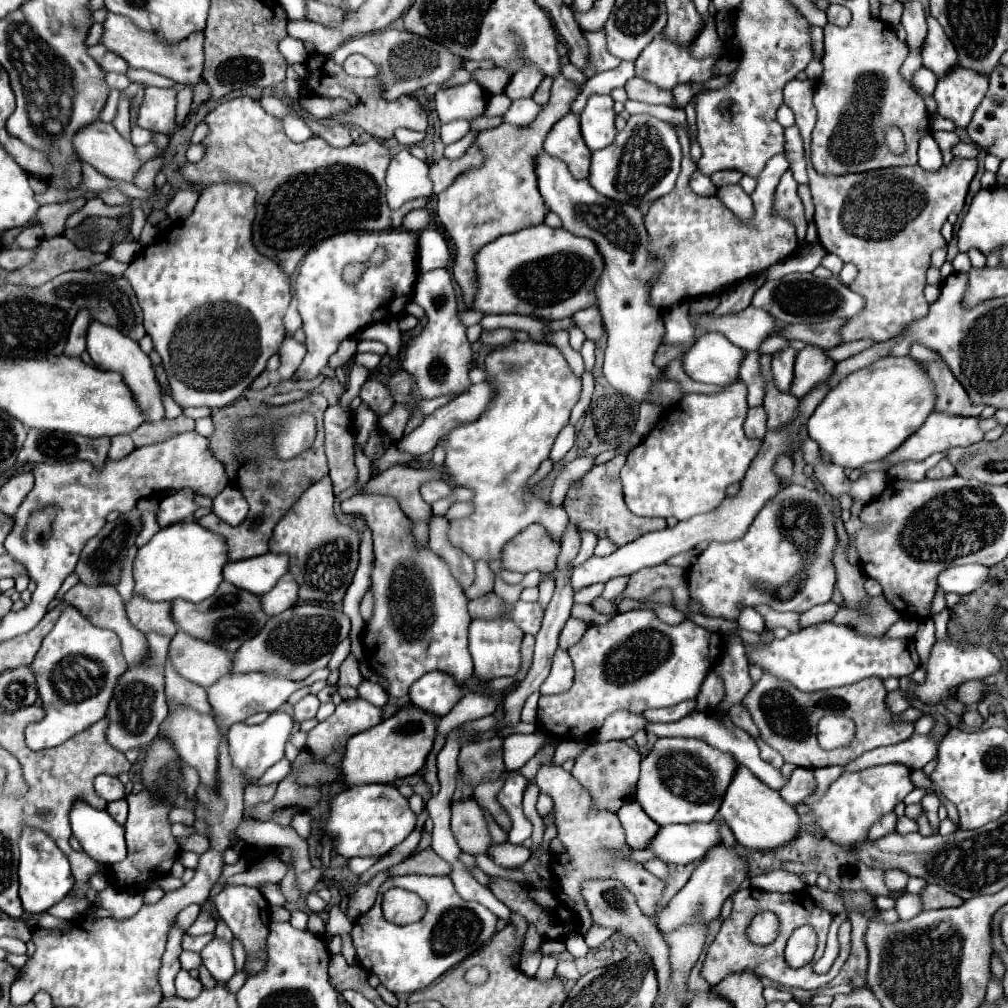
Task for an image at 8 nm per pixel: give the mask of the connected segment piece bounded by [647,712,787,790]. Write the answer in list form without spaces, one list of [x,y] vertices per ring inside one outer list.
[[[693,712],[693,714],[681,718],[679,722],[673,722],[673,724],[651,724],[651,726],[647,728],[647,732],[653,732],[653,734],[657,734],[657,736],[679,736],[679,738],[697,738],[697,740],[703,740],[703,742],[707,742],[709,746],[713,746],[713,748],[717,748],[717,750],[721,750],[721,752],[733,754],[739,764],[747,766],[757,778],[761,778],[761,782],[769,784],[769,786],[775,788],[775,790],[781,790],[781,788],[785,786],[785,782],[787,782],[787,778],[781,774],[781,770],[777,770],[775,766],[771,766],[771,764],[767,764],[765,760],[761,760],[759,748],[757,748],[755,740],[753,740],[747,732],[743,732],[741,728],[735,728],[735,726],[731,724],[731,720],[729,720],[727,716],[723,716],[723,714]]]

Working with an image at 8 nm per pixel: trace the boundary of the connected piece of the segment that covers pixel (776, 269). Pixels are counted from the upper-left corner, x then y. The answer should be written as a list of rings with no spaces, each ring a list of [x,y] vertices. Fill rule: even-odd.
[[[815,242],[815,248],[813,248],[813,252],[811,252],[809,256],[805,256],[805,258],[793,258],[793,256],[791,256],[791,258],[785,258],[785,260],[773,264],[773,266],[769,268],[767,280],[783,278],[783,276],[787,276],[787,274],[791,274],[791,272],[813,272],[815,266],[819,266],[819,262],[821,262],[821,258],[823,258],[825,254],[827,254],[827,252],[823,250],[823,246],[819,246],[819,242]]]

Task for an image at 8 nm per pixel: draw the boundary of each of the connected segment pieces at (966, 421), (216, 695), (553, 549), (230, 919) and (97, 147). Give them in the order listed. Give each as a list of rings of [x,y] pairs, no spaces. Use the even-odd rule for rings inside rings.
[[[929,414],[929,418],[923,422],[923,426],[917,430],[917,434],[909,436],[897,450],[893,450],[893,454],[889,454],[889,458],[883,458],[887,468],[893,468],[897,464],[903,464],[907,460],[915,460],[921,462],[925,458],[929,458],[935,452],[945,452],[953,446],[969,446],[975,442],[983,440],[983,430],[979,428],[979,418],[965,418],[965,416],[949,416],[949,414]]]
[[[329,668],[317,670],[313,672],[307,680],[303,682],[291,682],[287,678],[281,678],[277,674],[263,674],[263,672],[255,672],[255,674],[233,674],[233,676],[223,676],[219,678],[213,686],[207,688],[209,694],[209,704],[213,708],[213,718],[217,720],[217,724],[221,724],[223,728],[229,728],[237,722],[245,722],[249,716],[257,714],[257,712],[275,712],[283,702],[287,702],[287,698],[303,686],[311,686],[315,680],[325,680],[329,676]]]
[[[531,524],[505,546],[501,564],[503,568],[521,574],[527,574],[531,570],[547,574],[555,570],[557,554],[559,542],[549,536],[549,532],[541,524]]]
[[[227,886],[213,900],[215,900],[219,916],[227,922],[231,932],[243,942],[247,950],[247,960],[245,960],[247,972],[255,974],[263,970],[265,966],[263,948],[265,948],[265,938],[269,934],[269,912],[265,908],[269,908],[269,902],[263,898],[263,894],[257,888],[249,888],[249,886]]]
[[[95,120],[93,124],[81,128],[75,138],[73,138],[73,146],[77,150],[77,156],[85,162],[89,162],[97,172],[101,172],[103,176],[107,176],[109,180],[115,180],[115,182],[133,182],[135,180],[135,174],[141,170],[141,166],[145,164],[145,160],[141,160],[137,156],[137,150],[135,146],[125,140],[113,124],[109,122],[103,122],[103,120]]]

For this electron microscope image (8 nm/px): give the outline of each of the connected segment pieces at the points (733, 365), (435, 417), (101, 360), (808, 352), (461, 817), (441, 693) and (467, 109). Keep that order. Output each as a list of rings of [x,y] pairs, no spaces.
[[[711,332],[699,336],[693,346],[685,350],[683,370],[695,382],[723,386],[739,376],[741,358],[741,348],[733,346],[723,334]]]
[[[485,380],[481,384],[475,384],[469,388],[469,392],[465,392],[463,396],[457,396],[453,398],[449,404],[441,406],[439,410],[435,410],[431,416],[427,416],[423,420],[423,424],[419,428],[415,428],[411,434],[405,434],[399,438],[399,442],[395,442],[395,446],[401,450],[401,452],[407,452],[407,454],[413,454],[413,456],[423,456],[427,452],[431,452],[437,444],[437,440],[447,434],[451,428],[459,426],[459,424],[465,424],[465,422],[473,422],[481,416],[481,412],[485,410],[485,406],[489,404],[489,400],[493,398],[493,388],[491,384]]]
[[[93,320],[91,326],[89,326],[89,330],[87,330],[87,352],[91,354],[93,364],[97,368],[101,368],[101,370],[113,370],[113,372],[119,372],[123,376],[123,382],[129,386],[135,402],[139,406],[143,406],[145,422],[157,422],[157,420],[165,418],[161,386],[159,386],[157,378],[155,378],[155,372],[151,368],[149,356],[141,352],[141,348],[139,348],[137,342],[133,342],[131,338],[125,338],[119,330]]]
[[[805,346],[795,358],[795,376],[791,394],[801,398],[807,394],[815,384],[823,382],[835,368],[835,362],[823,354],[819,346]]]
[[[473,798],[455,800],[451,804],[451,830],[461,850],[467,854],[487,852],[487,846],[491,844],[487,822],[479,804]]]
[[[429,672],[409,688],[409,702],[425,712],[445,716],[467,694],[465,686],[457,686],[451,676]]]
[[[477,82],[451,86],[435,94],[435,110],[441,122],[451,122],[457,118],[473,120],[475,106],[487,106],[487,92]]]

